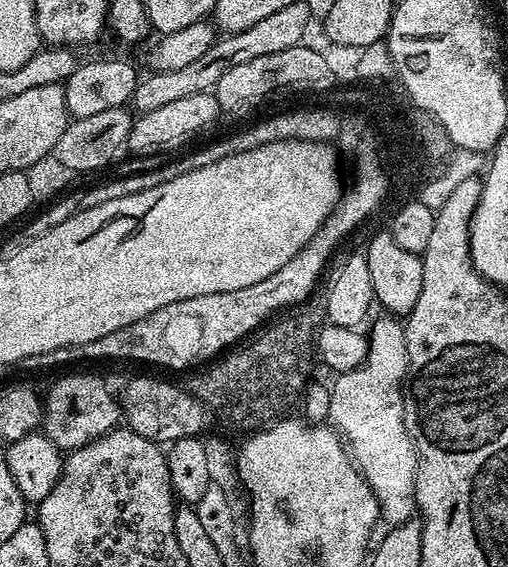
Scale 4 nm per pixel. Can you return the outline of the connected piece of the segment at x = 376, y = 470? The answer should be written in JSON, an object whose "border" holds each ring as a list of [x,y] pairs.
{"border":[[[394,316],[373,319],[374,327],[368,330],[366,359],[354,370],[339,373],[330,391],[331,408],[329,425],[340,435],[359,474],[374,490],[380,507],[380,518],[390,526],[399,526],[415,517],[414,485],[418,471],[418,455],[404,424],[402,395],[406,381],[406,331],[403,323]]]}

